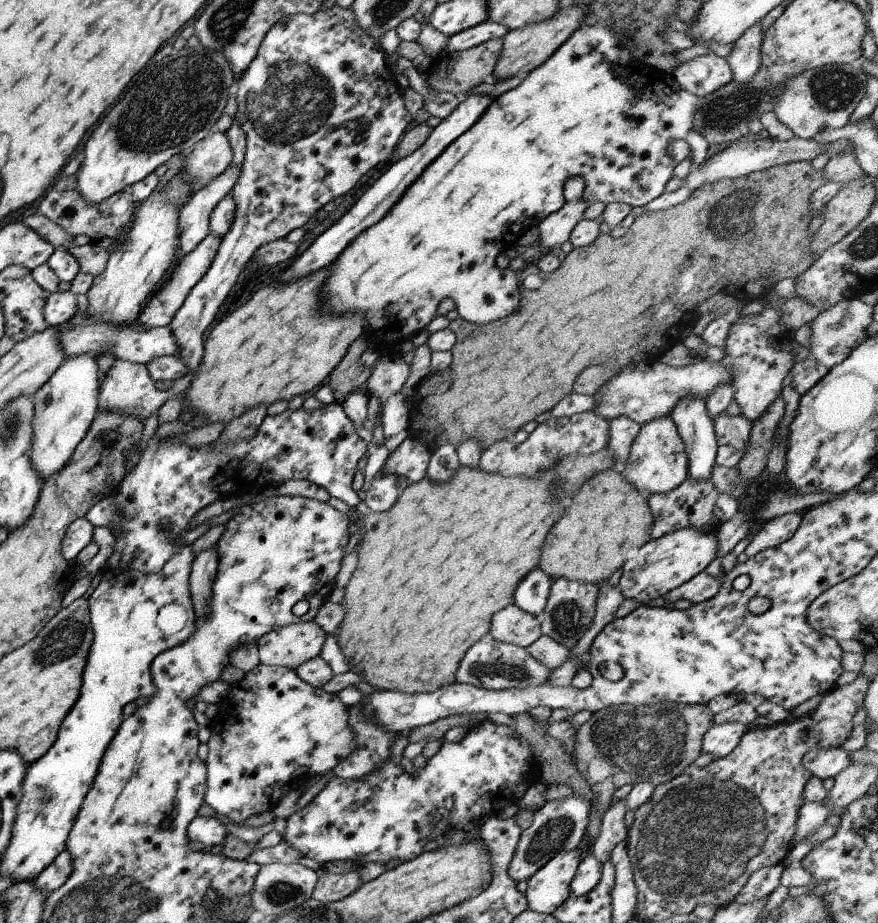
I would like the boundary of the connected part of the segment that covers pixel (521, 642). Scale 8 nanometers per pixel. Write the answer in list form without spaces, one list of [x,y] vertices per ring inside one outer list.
[[[515,604],[499,610],[492,617],[489,634],[494,640],[528,648],[542,636],[538,615],[524,612]]]

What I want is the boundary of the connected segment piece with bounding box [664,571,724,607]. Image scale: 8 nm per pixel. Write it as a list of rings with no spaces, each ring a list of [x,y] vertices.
[[[702,571],[682,586],[667,592],[664,596],[666,606],[674,607],[678,600],[688,600],[691,604],[696,604],[711,599],[720,590],[723,580],[724,578],[714,578]]]

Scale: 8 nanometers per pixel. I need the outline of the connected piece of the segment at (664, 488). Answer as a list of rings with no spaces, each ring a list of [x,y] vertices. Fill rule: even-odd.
[[[660,416],[641,425],[630,447],[630,458],[626,466],[620,466],[618,470],[624,480],[628,480],[646,498],[652,494],[666,494],[680,486],[689,476],[688,454],[672,416]]]

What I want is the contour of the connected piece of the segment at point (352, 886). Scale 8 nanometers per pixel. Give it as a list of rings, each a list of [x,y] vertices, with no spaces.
[[[359,870],[348,872],[347,874],[325,873],[317,880],[313,899],[319,903],[333,903],[350,896],[356,892],[358,885]]]

